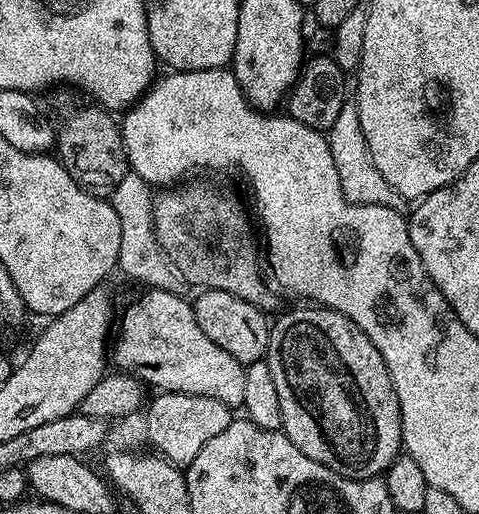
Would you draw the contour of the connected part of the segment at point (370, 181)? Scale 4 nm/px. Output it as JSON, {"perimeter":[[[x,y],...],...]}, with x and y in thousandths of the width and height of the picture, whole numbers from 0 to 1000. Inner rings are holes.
{"perimeter":[[[724,146],[716,163],[714,216],[706,222],[697,245],[687,249],[681,261],[699,329],[706,333],[708,362],[716,374],[716,383],[743,399],[797,399],[808,405],[841,403],[846,389],[791,337],[789,327],[781,321],[779,307],[772,305],[772,292],[764,284],[764,268],[756,257],[754,230],[747,228],[745,175],[745,146]]]}

